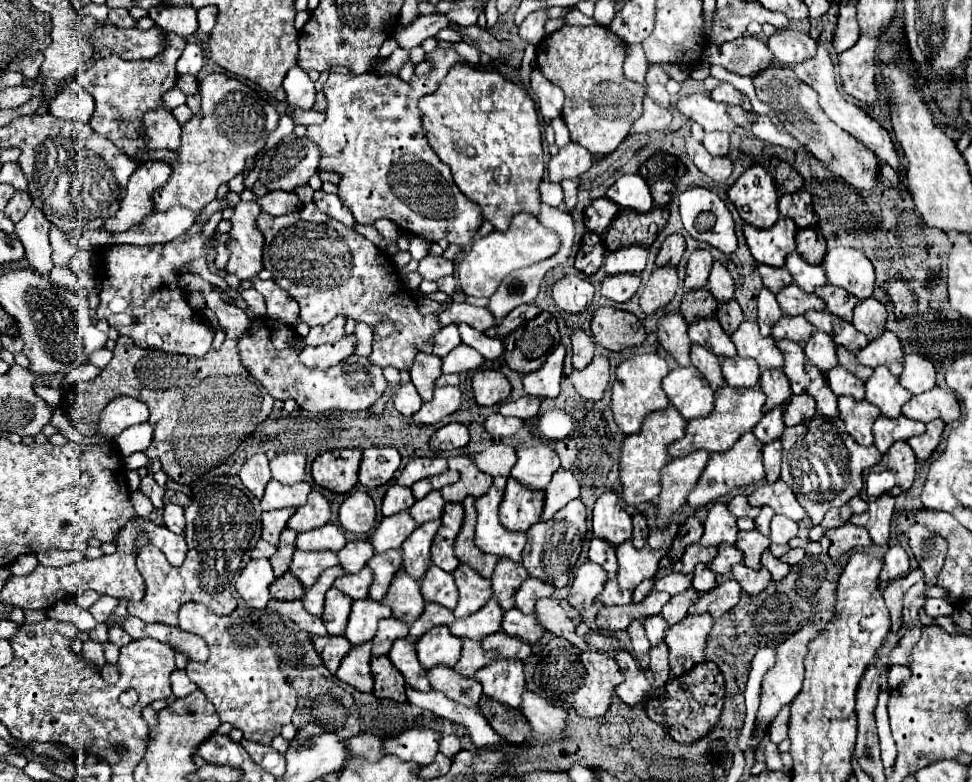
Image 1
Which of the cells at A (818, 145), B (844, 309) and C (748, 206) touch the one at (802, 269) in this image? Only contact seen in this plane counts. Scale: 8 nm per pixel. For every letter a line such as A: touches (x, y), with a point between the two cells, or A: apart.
A: apart
B: touches (819, 286)
C: apart

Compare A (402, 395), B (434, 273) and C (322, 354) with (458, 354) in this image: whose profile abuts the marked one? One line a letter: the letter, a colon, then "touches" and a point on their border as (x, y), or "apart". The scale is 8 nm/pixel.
A: apart
B: apart
C: apart

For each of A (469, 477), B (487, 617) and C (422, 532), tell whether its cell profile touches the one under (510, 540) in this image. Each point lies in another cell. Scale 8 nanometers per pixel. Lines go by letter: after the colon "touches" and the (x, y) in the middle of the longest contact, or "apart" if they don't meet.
A: touches (484, 493)
B: apart
C: apart

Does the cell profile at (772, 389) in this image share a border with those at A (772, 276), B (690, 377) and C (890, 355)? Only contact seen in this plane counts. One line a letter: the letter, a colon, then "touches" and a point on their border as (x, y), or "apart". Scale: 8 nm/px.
A: apart
B: apart
C: apart

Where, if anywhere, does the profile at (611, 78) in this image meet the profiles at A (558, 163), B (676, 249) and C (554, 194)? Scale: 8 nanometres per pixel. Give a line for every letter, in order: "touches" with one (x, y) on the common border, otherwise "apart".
A: touches (582, 147)
B: apart
C: apart

